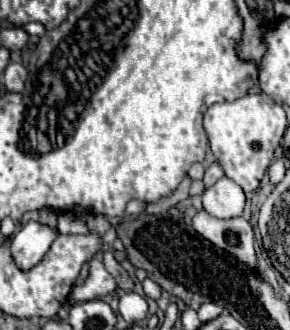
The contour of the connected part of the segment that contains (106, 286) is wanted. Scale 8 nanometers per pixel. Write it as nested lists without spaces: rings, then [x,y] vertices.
[[[95,258],[89,262],[89,276],[83,282],[83,286],[73,288],[71,290],[71,300],[73,302],[87,302],[87,300],[97,300],[97,298],[105,298],[111,296],[117,290],[117,282],[113,280],[113,276],[105,270],[103,260]]]

